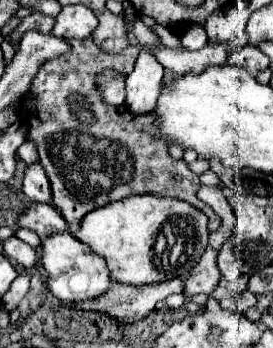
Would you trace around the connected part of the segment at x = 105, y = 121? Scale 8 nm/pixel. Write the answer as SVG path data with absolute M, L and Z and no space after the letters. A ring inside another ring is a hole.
M92 37L86 39L72 39L66 41L70 45L68 53L62 53L60 57L48 59L46 65L42 65L36 73L36 77L30 83L30 91L26 93L26 97L20 103L20 117L26 121L28 119L28 141L32 141L36 145L40 163L44 165L44 171L50 179L50 187L52 187L52 201L54 207L60 209L62 217L68 221L68 225L78 225L80 219L98 209L104 207L112 201L120 201L124 197L130 195L158 195L158 197L176 197L180 201L186 201L190 205L194 205L196 209L200 209L206 217L208 217L208 231L216 231L220 227L220 217L208 207L204 205L198 197L196 191L200 189L200 177L196 173L192 173L188 169L188 165L184 161L176 161L168 155L166 143L162 141L152 141L148 139L148 135L142 131L144 125L152 123L152 113L144 115L135 115L130 113L126 107L106 107L100 101L98 89L94 85L94 77L96 73L102 73L106 69L116 69L122 71L124 75L128 75L134 69L136 57L140 47L128 47L124 49L124 53L104 53L102 49L98 49L92 41ZM70 97L85 97L88 101L92 115L94 115L94 123L82 123L76 113L74 113L72 105L70 105ZM142 171L150 171L152 179L150 181L142 181Z

